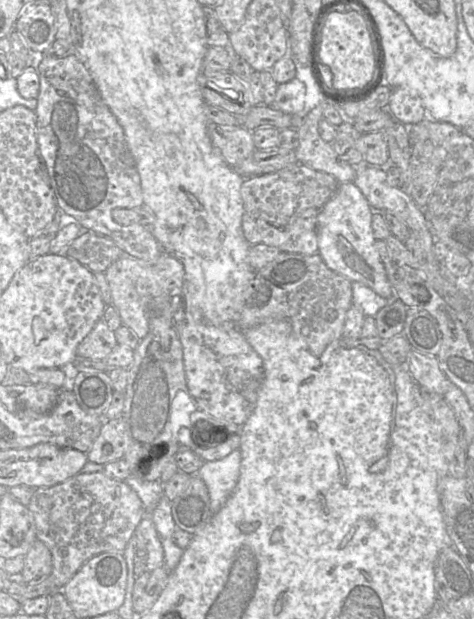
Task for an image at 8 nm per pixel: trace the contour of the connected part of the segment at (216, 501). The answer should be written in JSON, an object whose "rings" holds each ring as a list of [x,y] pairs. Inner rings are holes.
{"rings":[[[234,450],[226,457],[205,461],[197,475],[205,482],[210,498],[211,516],[224,506],[235,489],[240,475],[241,453]]]}

